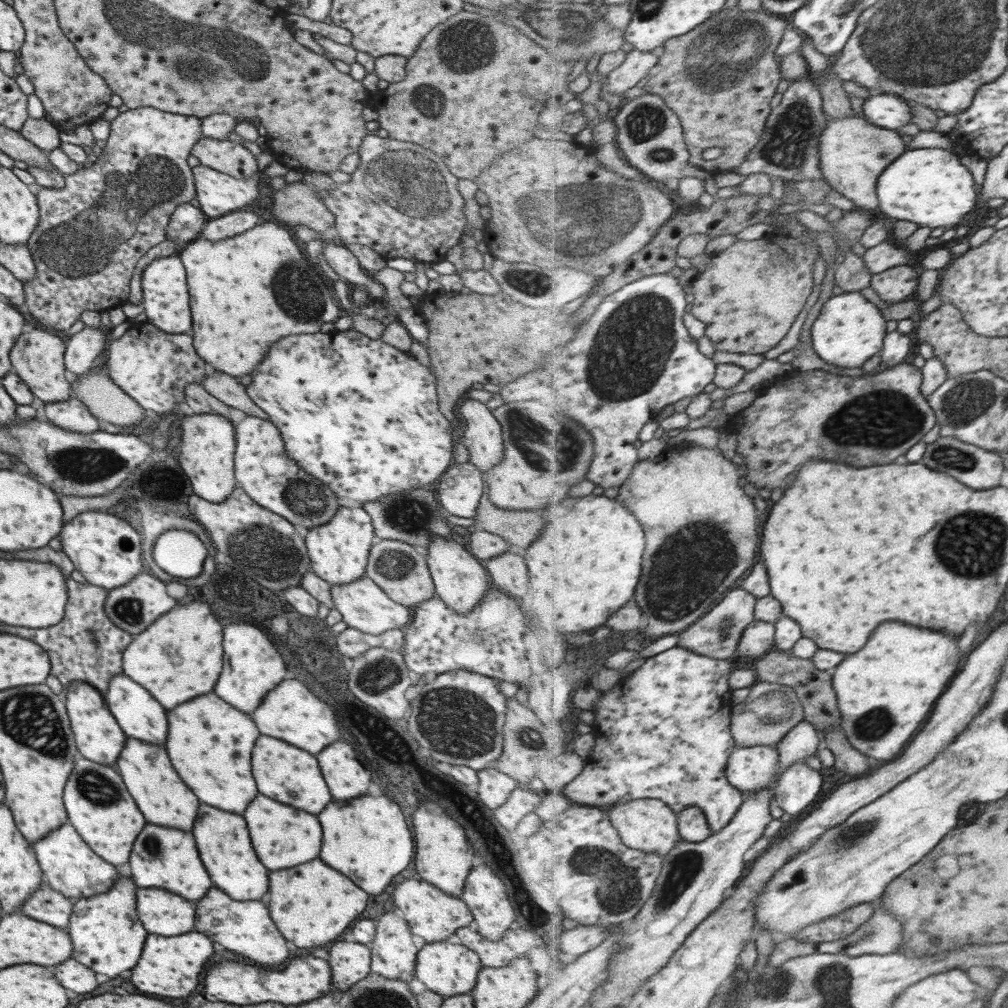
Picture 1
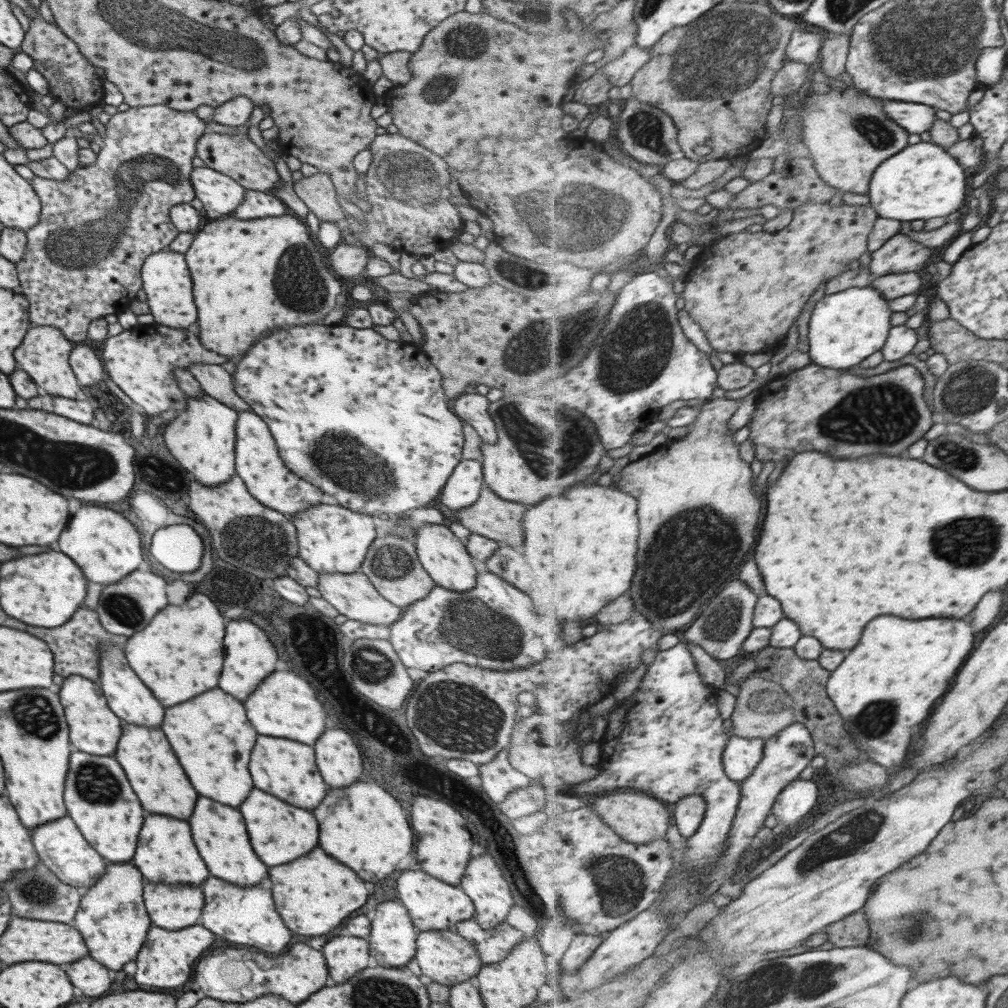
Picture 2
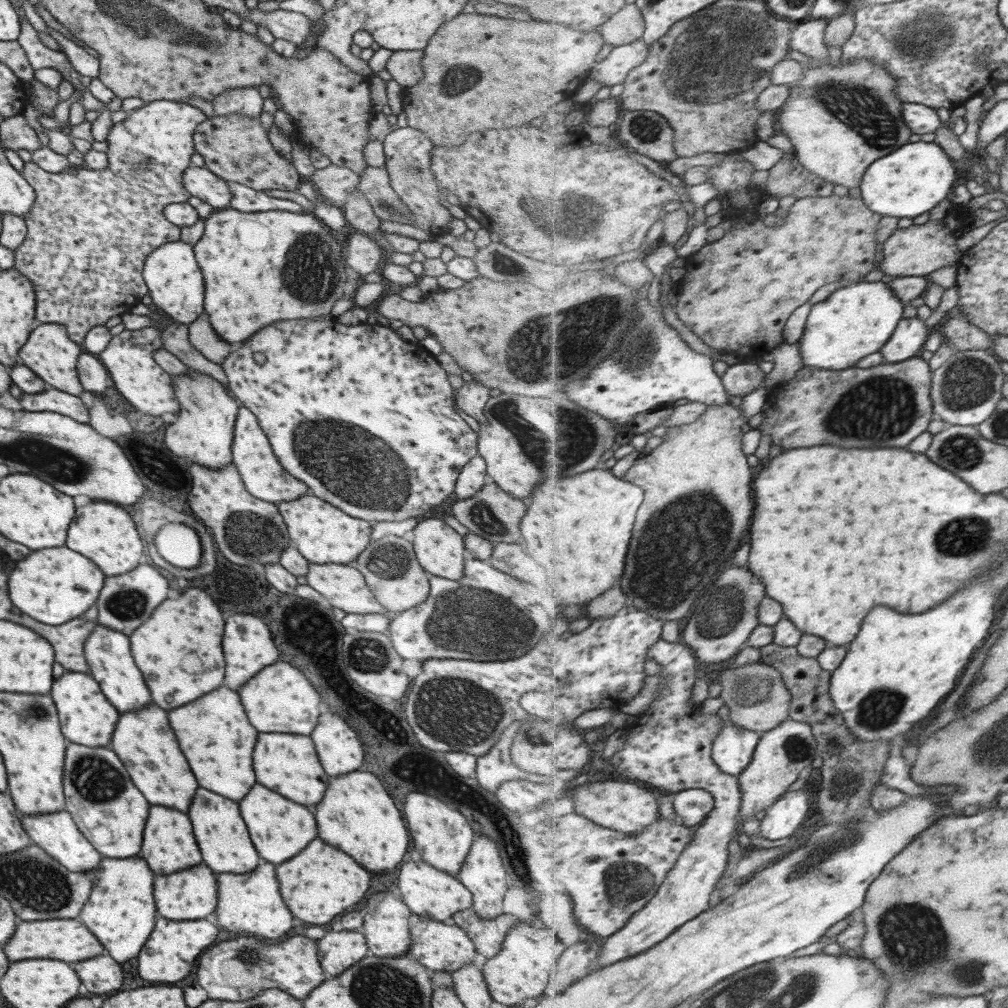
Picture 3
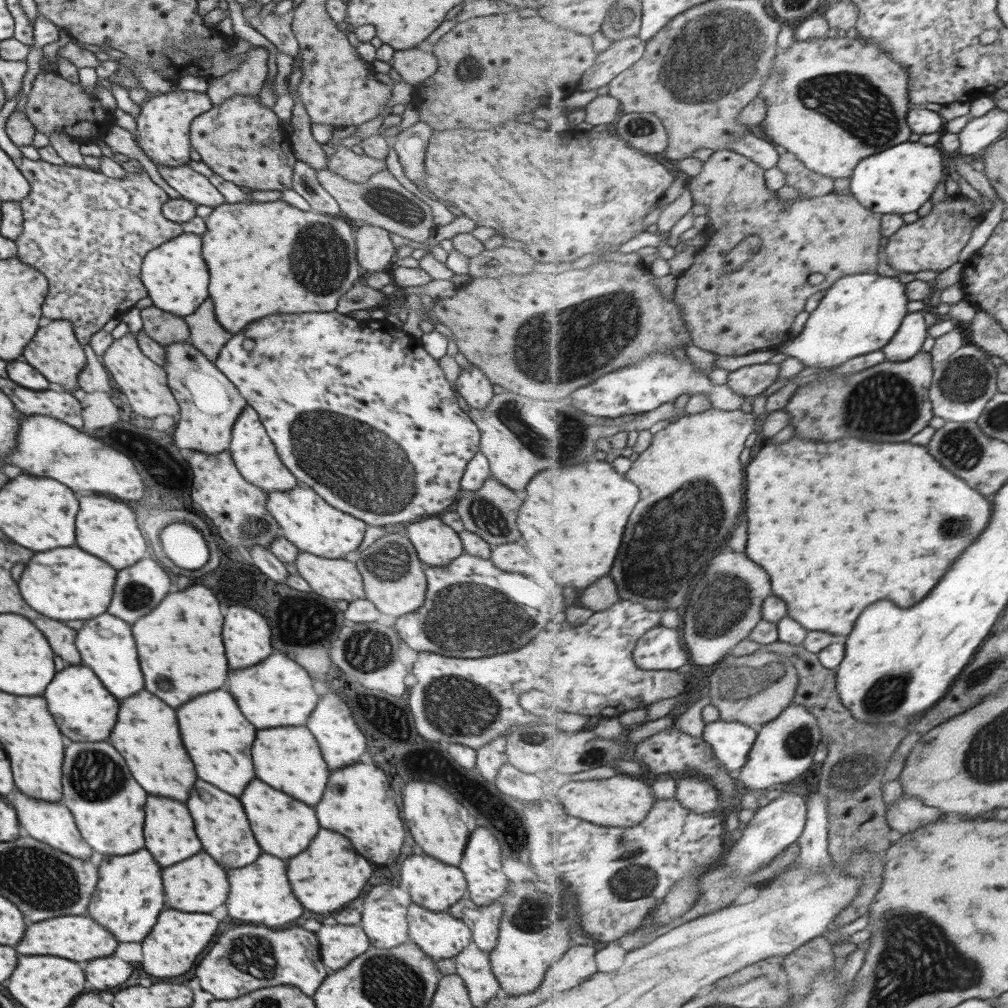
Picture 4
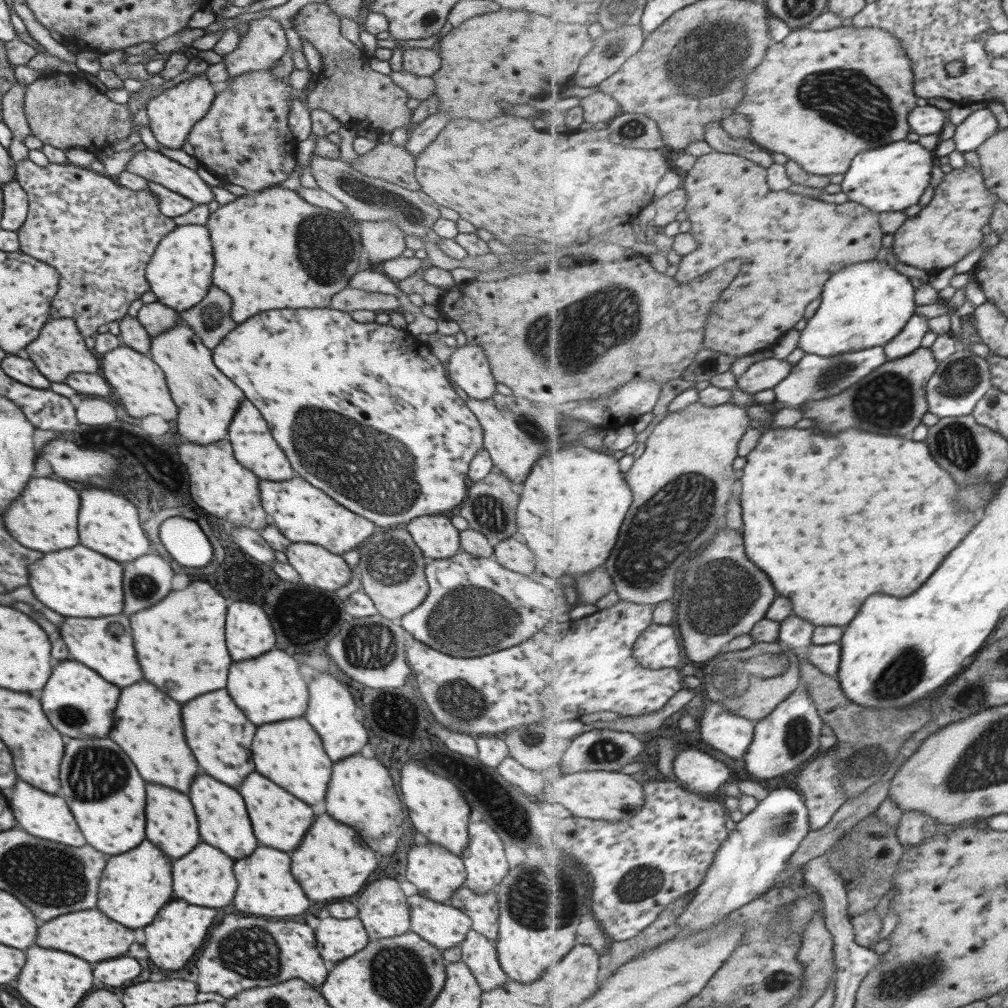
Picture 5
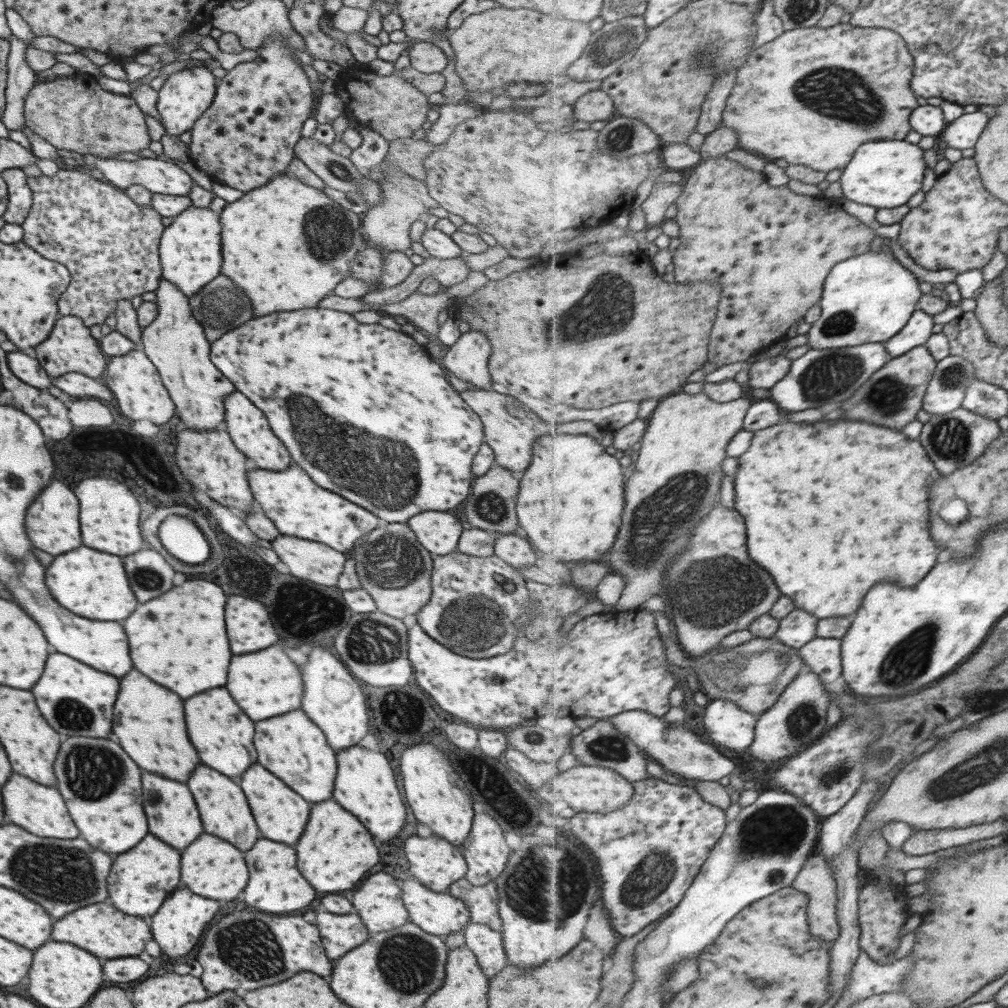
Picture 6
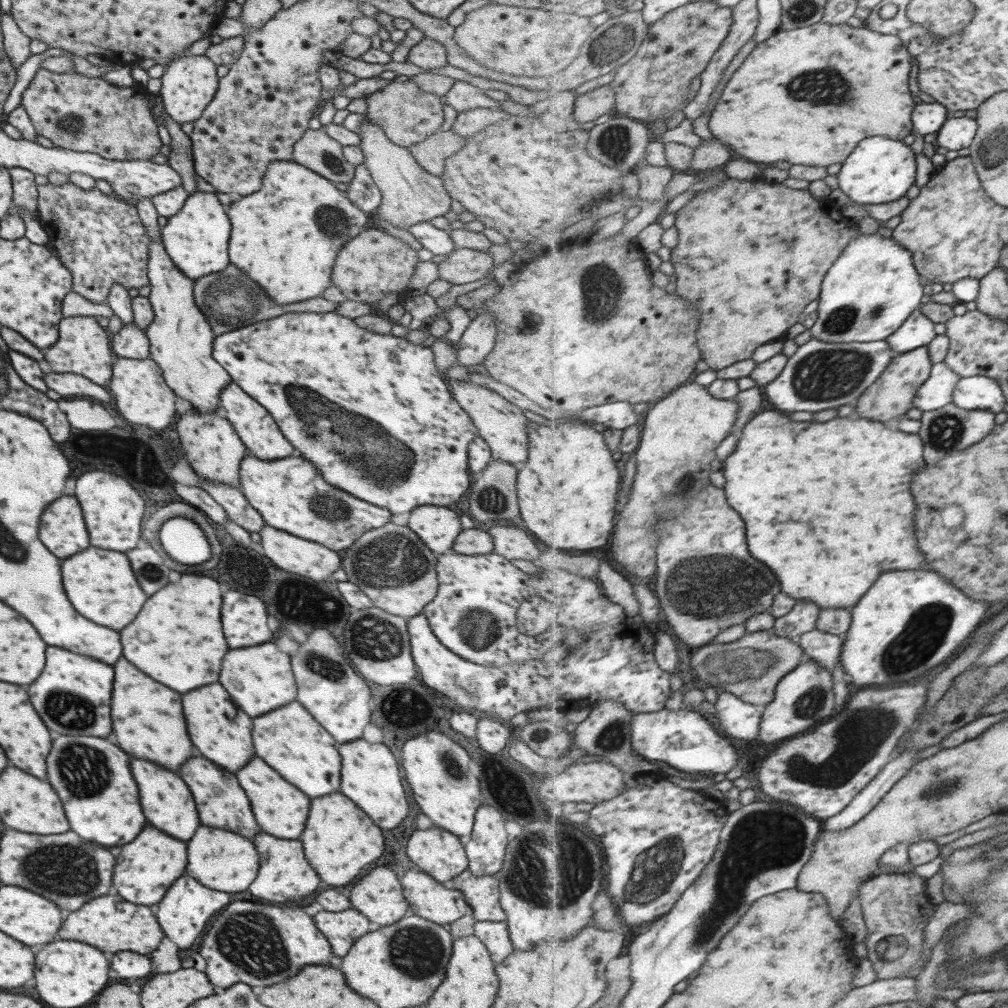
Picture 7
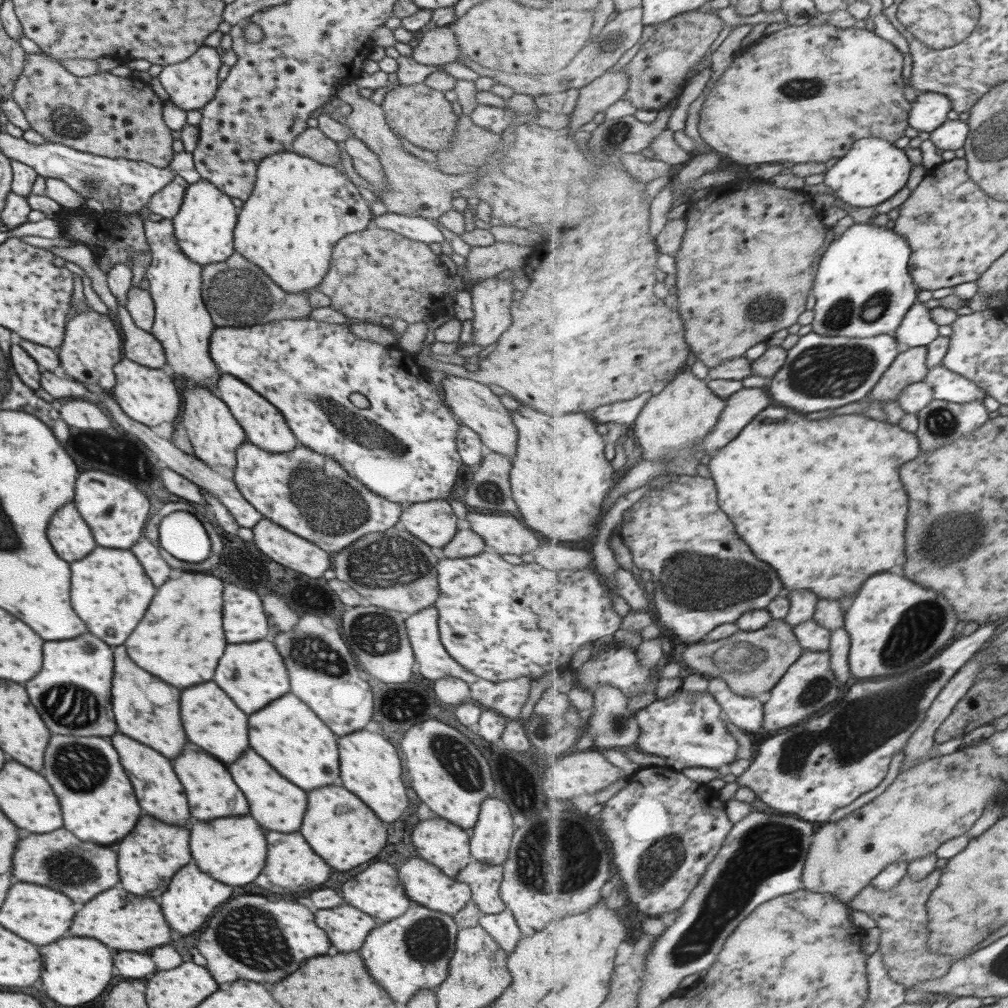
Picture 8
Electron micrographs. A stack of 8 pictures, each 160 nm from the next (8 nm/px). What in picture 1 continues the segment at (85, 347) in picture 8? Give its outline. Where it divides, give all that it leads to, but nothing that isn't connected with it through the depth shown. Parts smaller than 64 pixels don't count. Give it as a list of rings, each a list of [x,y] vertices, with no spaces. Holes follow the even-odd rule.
[[[31,329],[17,338],[10,351],[11,372],[27,386],[29,392],[43,403],[58,403],[72,398],[71,379],[63,366],[65,339],[53,336],[41,329]]]

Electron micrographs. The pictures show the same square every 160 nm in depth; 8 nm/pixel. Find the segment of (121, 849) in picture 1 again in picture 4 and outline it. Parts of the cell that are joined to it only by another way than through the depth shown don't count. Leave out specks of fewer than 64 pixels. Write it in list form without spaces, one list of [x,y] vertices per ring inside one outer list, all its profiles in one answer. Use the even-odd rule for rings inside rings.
[[[71,742],[63,756],[63,802],[93,852],[123,856],[144,847],[141,834],[145,792],[131,778],[121,755],[107,742]]]

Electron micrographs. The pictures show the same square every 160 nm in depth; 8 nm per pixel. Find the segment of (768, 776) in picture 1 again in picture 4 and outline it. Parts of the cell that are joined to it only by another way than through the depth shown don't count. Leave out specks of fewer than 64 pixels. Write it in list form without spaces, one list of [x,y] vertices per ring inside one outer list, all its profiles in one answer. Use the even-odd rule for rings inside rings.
[[[719,719],[706,725],[703,739],[713,747],[726,768],[739,770],[748,762],[758,735],[758,729],[752,725]]]

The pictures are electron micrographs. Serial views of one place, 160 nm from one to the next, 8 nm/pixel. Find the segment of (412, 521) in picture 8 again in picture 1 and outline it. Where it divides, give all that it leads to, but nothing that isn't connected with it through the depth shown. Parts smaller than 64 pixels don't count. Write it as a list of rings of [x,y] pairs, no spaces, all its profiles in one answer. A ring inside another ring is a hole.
[[[433,535],[426,546],[427,554],[425,562],[434,584],[434,595],[445,603],[452,611],[465,616],[480,602],[481,597],[486,593],[491,583],[483,563],[468,553],[453,539]]]

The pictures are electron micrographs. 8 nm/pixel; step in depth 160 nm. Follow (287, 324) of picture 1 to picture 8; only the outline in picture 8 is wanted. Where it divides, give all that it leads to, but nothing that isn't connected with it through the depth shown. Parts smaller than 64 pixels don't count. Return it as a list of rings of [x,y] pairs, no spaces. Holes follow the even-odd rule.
[[[295,151],[271,153],[256,166],[256,179],[249,198],[236,214],[233,248],[258,266],[282,291],[311,292],[329,268],[333,245],[342,237],[365,229],[373,217],[357,188],[337,167],[321,164]]]

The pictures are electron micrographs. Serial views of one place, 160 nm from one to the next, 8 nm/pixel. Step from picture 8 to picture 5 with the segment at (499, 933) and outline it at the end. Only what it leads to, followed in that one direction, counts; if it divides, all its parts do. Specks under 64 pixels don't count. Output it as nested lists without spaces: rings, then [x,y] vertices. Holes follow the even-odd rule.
[[[471,929],[462,941],[458,946],[460,960],[475,977],[481,992],[492,991],[507,982],[508,976],[499,966],[493,941]]]

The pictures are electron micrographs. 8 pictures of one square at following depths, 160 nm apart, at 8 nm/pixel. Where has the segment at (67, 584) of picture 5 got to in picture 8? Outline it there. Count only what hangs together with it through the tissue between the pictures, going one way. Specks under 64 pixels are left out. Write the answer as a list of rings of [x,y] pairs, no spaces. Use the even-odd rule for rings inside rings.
[[[95,548],[85,558],[71,562],[71,608],[83,620],[86,630],[105,644],[119,646],[141,620],[155,592],[139,562],[129,549]]]

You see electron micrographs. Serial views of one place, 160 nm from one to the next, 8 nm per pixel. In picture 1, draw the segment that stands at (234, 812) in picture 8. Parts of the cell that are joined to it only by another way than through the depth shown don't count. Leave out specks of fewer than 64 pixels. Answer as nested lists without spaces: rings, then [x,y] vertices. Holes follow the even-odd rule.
[[[201,804],[201,808],[197,810],[197,820],[193,822],[191,834],[195,838],[199,858],[213,886],[223,890],[230,899],[260,900],[261,896],[268,891],[267,870],[255,858],[255,852],[249,844],[247,828],[241,816],[221,812],[217,808],[209,808]]]

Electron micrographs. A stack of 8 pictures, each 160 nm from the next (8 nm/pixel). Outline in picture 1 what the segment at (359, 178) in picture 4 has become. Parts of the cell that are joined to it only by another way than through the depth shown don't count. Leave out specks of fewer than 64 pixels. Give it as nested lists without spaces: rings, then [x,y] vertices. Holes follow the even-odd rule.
[[[295,180],[272,195],[271,214],[283,226],[293,230],[299,224],[319,233],[334,226],[334,218],[324,207],[311,183]]]

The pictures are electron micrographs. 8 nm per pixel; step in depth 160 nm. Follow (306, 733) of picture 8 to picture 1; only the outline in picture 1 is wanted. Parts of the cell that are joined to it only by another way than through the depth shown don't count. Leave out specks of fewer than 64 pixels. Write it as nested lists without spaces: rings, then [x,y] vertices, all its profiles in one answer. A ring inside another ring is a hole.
[[[259,736],[255,740],[251,752],[251,774],[255,778],[259,794],[281,804],[293,806],[297,810],[305,810],[309,814],[321,812],[321,808],[331,800],[315,758],[309,752],[293,748],[291,744],[285,744],[269,736]]]

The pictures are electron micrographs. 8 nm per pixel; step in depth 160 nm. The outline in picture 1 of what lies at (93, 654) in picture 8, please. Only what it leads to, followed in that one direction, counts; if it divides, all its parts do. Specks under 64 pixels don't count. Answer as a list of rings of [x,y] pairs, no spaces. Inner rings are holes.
[[[73,682],[73,684],[69,684],[69,688],[65,692],[65,708],[67,708],[69,722],[71,722],[75,746],[83,754],[83,758],[87,758],[91,762],[115,767],[116,758],[121,752],[127,736],[109,712],[102,699],[102,693],[87,683]]]

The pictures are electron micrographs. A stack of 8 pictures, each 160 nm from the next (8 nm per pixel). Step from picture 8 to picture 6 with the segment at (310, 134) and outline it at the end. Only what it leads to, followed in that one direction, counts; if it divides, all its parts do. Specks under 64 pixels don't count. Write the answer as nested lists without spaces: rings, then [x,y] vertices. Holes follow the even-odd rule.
[[[300,137],[293,147],[294,158],[298,158],[318,176],[325,187],[343,192],[359,191],[363,188],[368,208],[378,203],[378,183],[361,176],[349,158],[335,154],[327,145],[312,137]]]

